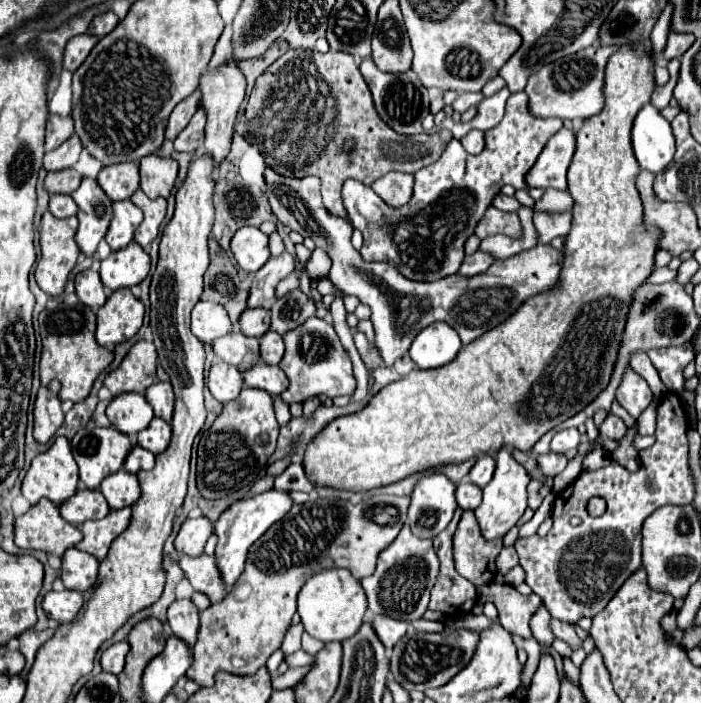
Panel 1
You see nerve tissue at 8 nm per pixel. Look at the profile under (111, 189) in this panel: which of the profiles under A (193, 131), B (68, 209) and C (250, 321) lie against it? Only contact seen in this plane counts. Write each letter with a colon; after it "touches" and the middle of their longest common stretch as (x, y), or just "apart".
A: apart
B: apart
C: apart

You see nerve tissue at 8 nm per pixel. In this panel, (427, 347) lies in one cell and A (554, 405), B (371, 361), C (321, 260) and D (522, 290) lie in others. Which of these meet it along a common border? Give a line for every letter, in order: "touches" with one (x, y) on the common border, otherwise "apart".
A: touches (443, 364)
B: apart
C: apart
D: touches (434, 323)

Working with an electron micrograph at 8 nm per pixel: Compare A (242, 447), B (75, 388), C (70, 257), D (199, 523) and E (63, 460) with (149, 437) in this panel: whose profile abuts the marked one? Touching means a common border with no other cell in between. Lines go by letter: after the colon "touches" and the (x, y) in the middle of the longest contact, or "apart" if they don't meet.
A: apart
B: apart
C: apart
D: apart
E: apart

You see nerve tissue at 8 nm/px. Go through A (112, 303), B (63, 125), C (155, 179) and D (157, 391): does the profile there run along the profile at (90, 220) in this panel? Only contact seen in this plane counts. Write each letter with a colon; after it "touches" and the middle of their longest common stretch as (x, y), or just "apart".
A: apart
B: apart
C: apart
D: apart

